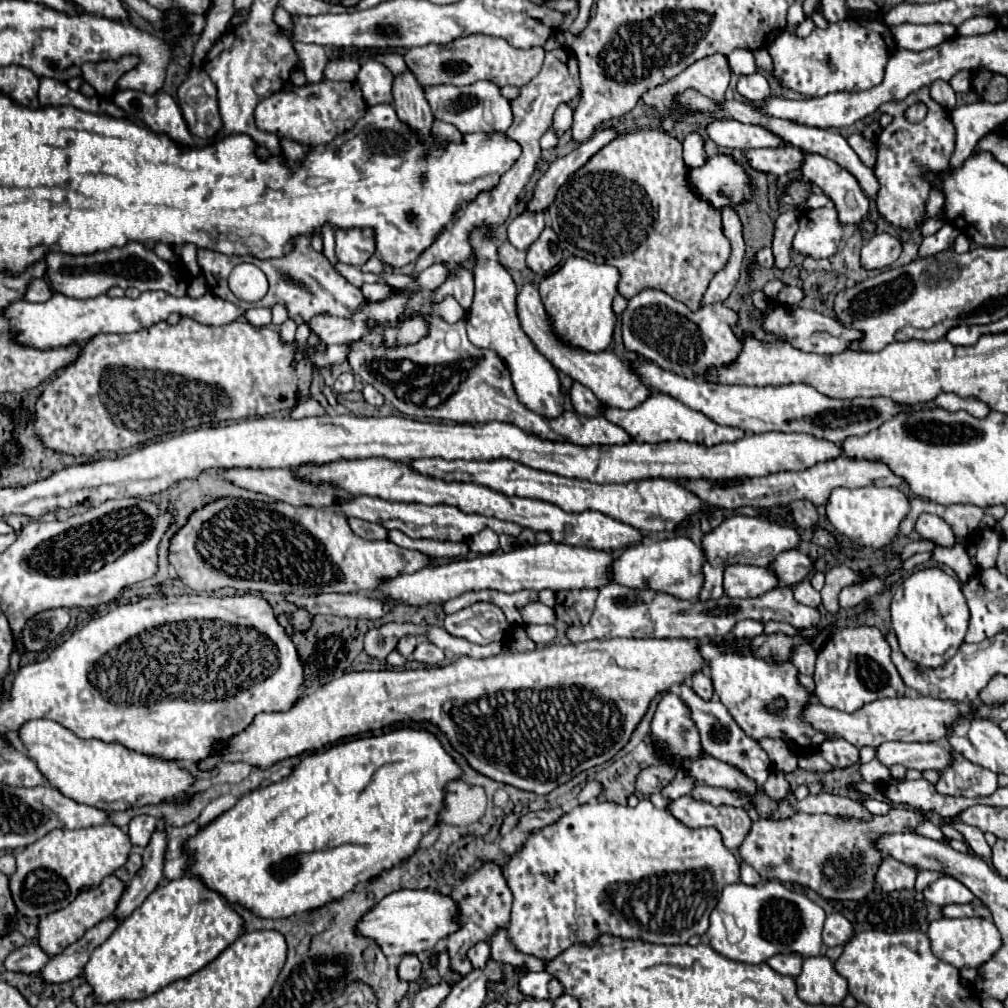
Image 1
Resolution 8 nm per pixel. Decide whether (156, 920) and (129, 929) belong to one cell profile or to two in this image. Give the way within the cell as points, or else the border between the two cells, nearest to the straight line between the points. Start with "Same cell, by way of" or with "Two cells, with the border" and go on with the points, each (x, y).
Same cell, by way of (142, 923)

